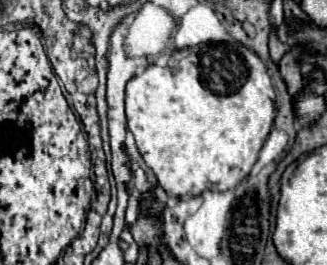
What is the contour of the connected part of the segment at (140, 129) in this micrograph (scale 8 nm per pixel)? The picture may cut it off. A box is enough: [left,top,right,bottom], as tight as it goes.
[126,43,276,197]

